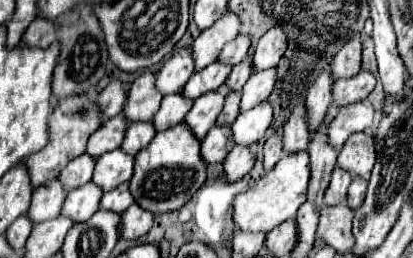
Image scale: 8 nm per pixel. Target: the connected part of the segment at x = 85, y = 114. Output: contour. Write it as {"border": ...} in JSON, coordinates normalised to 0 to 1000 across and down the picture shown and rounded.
{"border":[[[211,353],[206,368],[172,368],[167,384],[148,384],[119,446],[119,554],[109,578],[70,601],[65,655],[75,678],[75,717],[80,733],[143,686],[148,655],[196,593],[206,593],[206,554],[215,547],[215,523],[245,492],[245,446],[235,446],[235,360]]]}

